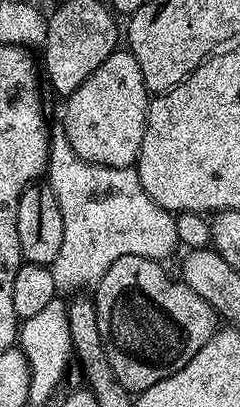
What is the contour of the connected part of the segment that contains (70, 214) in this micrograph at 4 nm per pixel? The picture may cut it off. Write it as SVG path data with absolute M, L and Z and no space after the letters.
M64 125L50 127L48 164L45 173L47 184L59 200L60 215L63 216L63 245L60 256L50 266L55 286L60 293L73 294L81 292L87 286L94 287L100 282L111 264L122 256L139 255L153 261L166 261L180 245L175 224L176 217L161 205L155 204L147 195L134 167L123 169L111 168L105 165L95 165L83 161L67 140Z

